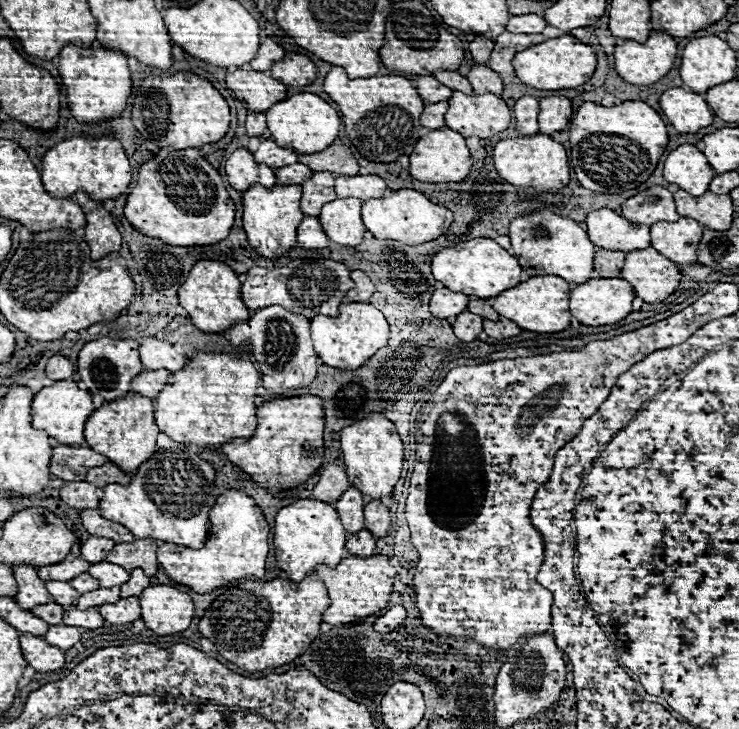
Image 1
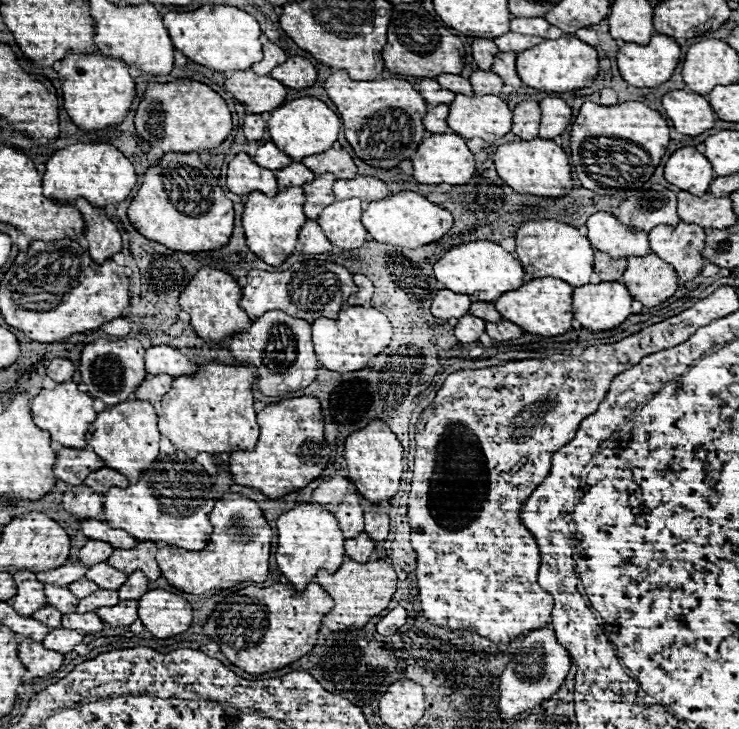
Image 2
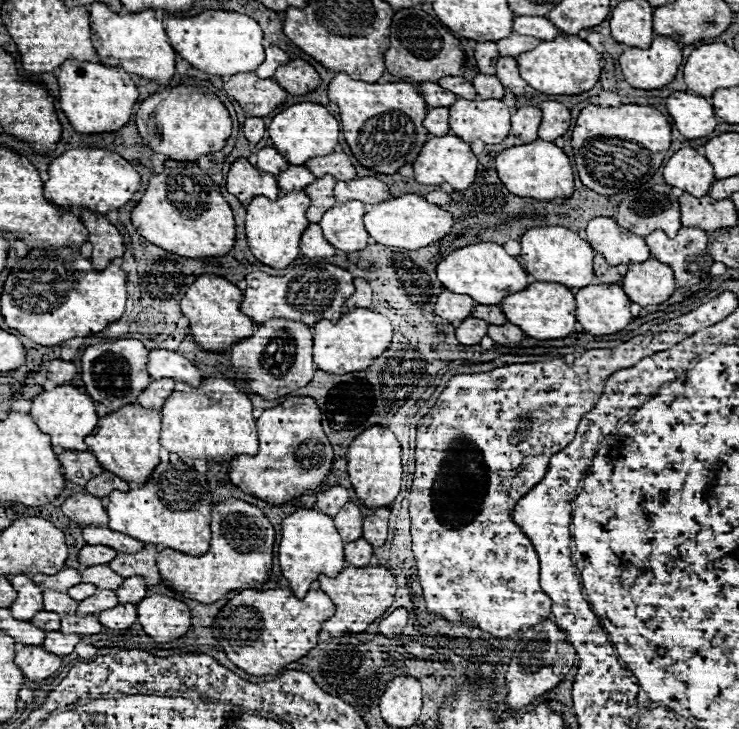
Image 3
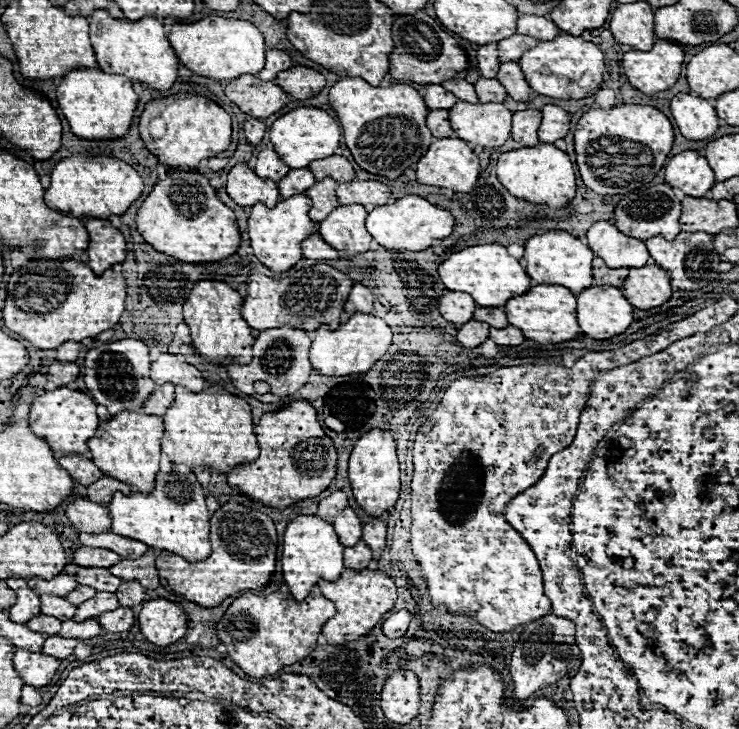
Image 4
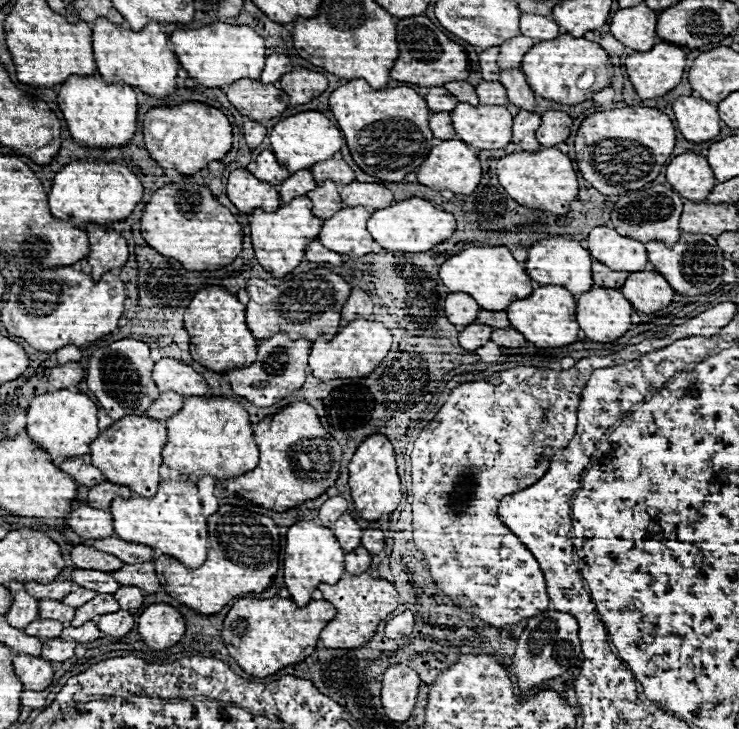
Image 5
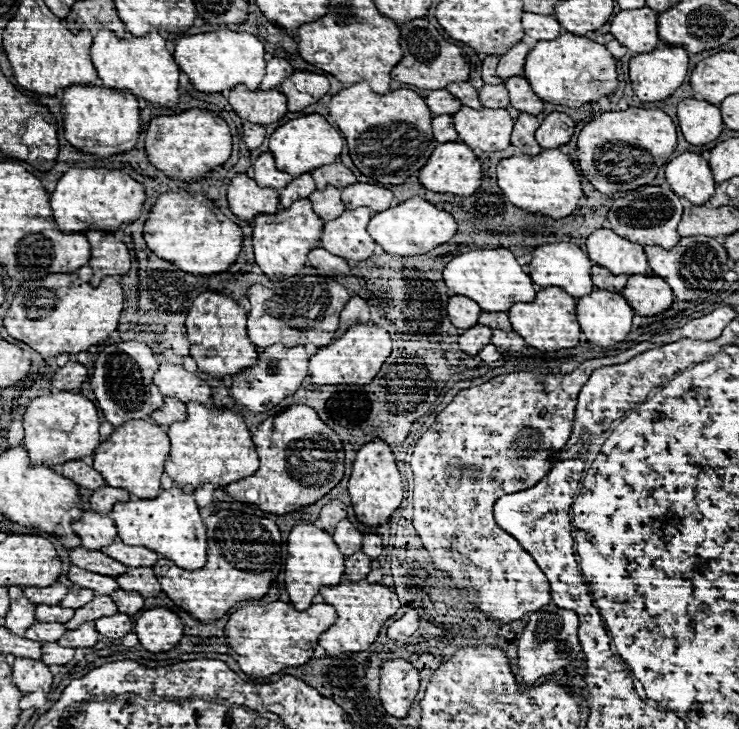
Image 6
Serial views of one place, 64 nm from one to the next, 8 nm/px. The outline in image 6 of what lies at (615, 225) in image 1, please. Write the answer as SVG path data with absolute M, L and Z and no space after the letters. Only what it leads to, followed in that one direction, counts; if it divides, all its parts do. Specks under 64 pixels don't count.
M608 228L594 230L586 240L586 250L594 264L600 264L614 274L646 274L648 262L644 248Z

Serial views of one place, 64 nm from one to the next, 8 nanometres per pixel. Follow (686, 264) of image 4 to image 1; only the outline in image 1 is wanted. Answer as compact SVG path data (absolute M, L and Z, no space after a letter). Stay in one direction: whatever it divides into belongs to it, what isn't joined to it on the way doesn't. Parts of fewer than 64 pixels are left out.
M690 218L678 222L658 222L650 226L652 248L678 266L696 262L696 248L702 238L702 226Z

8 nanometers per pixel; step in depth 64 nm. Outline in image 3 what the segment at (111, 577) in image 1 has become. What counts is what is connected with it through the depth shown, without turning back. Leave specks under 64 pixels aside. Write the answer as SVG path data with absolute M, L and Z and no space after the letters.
M98 564L98 566L90 566L82 570L82 582L94 584L96 588L116 590L124 582L124 578L118 576L114 570L110 570L106 564Z

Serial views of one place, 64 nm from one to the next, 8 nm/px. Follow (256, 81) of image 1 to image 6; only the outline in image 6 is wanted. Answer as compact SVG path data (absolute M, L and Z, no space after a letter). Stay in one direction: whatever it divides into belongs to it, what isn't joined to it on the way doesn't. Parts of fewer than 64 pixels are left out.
M238 84L228 92L228 102L242 120L264 126L280 120L288 112L286 96L276 88L248 90L244 84Z

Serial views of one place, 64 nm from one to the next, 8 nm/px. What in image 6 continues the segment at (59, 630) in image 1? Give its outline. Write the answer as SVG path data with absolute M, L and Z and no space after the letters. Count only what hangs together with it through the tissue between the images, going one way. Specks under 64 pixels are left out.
M56 642L42 646L42 662L48 666L50 664L66 664L72 658L74 658L74 648L66 648L66 646L60 646Z

